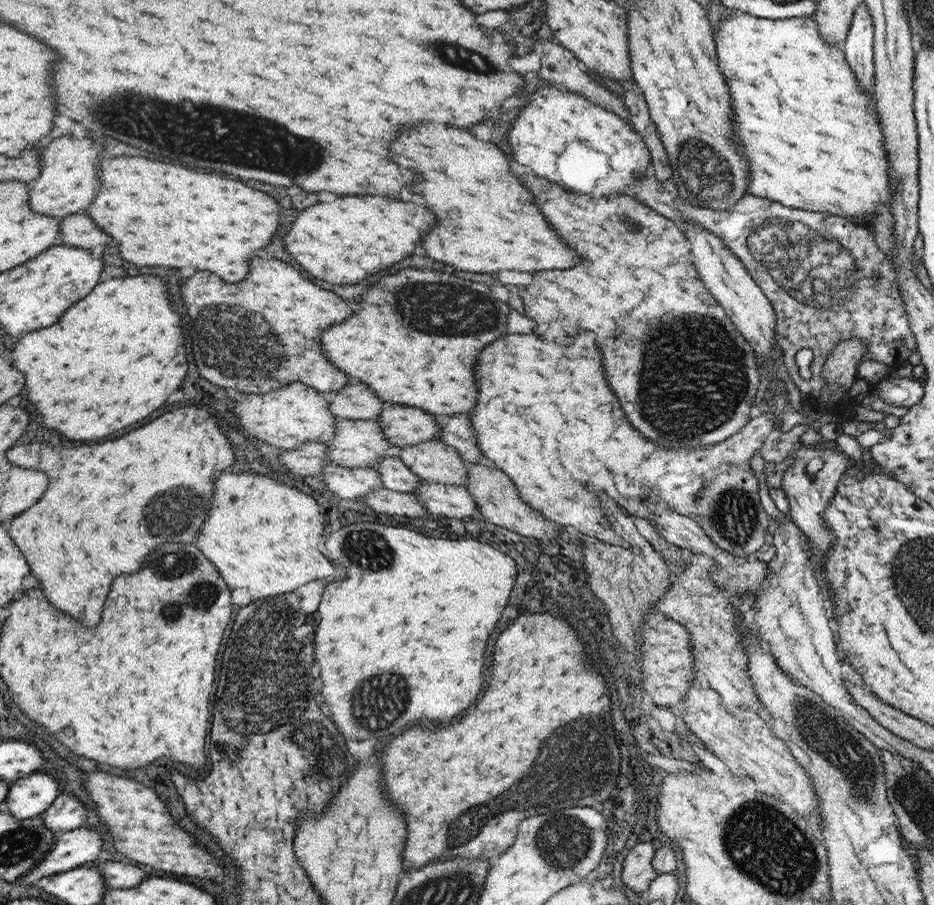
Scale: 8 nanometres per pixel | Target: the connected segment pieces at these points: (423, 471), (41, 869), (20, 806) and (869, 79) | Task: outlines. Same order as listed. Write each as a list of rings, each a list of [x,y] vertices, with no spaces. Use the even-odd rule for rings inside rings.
[[[428,440],[401,448],[399,457],[425,481],[456,486],[466,486],[469,481],[469,464],[442,440]]]
[[[85,826],[60,832],[56,843],[47,852],[43,860],[16,884],[35,885],[38,880],[73,870],[85,864],[93,864],[104,848],[104,836]]]
[[[38,770],[10,784],[2,809],[17,819],[32,818],[52,806],[60,793],[56,778]]]
[[[862,1],[855,10],[855,16],[852,18],[851,28],[847,34],[847,41],[843,44],[843,50],[857,81],[871,95],[874,95],[875,83],[874,33],[873,18],[870,16],[865,2]]]

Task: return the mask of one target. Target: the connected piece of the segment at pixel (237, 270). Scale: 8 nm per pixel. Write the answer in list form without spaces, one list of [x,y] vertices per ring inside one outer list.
[[[104,158],[100,162],[100,176],[104,186],[96,196],[96,202],[88,206],[90,218],[120,242],[120,254],[124,260],[136,266],[192,266],[196,270],[210,270],[226,282],[240,282],[248,276],[250,258],[278,234],[282,224],[280,204],[268,194],[254,190],[242,182],[226,180],[212,174],[200,174],[182,166],[164,162],[152,162],[146,158]]]

